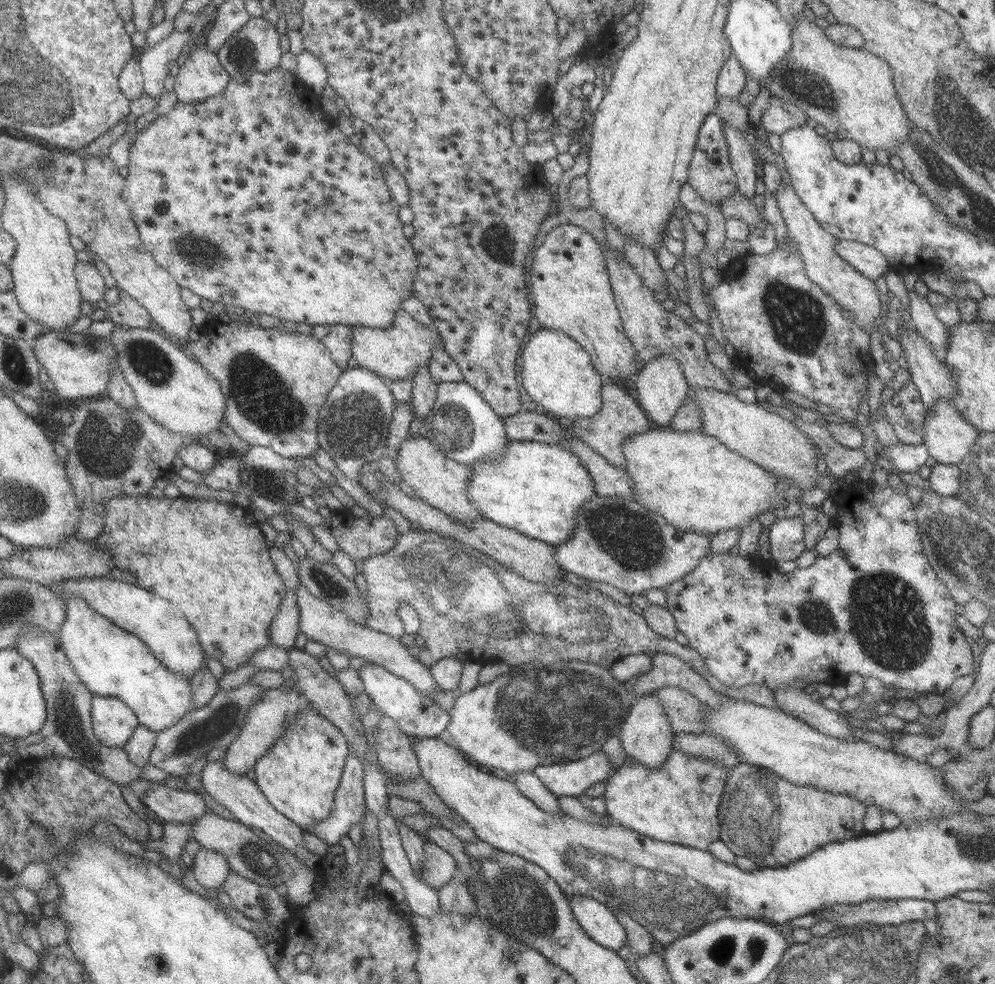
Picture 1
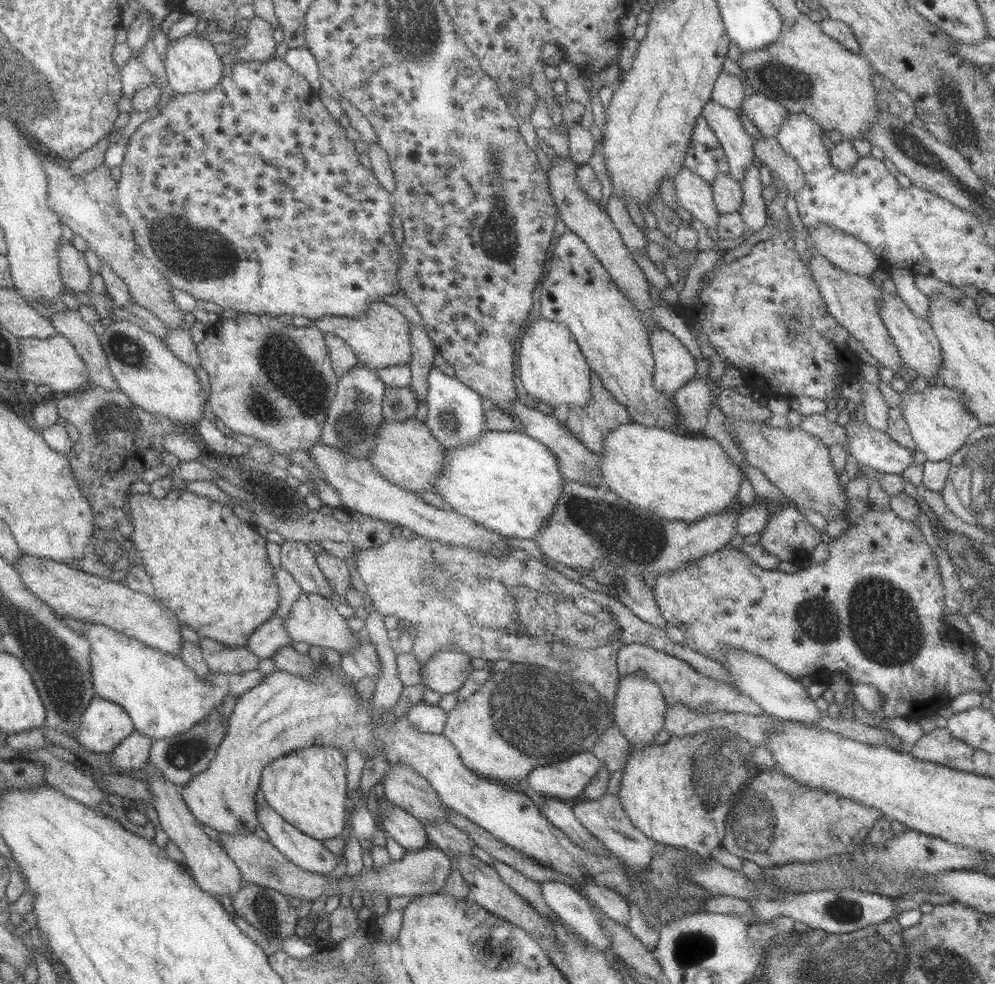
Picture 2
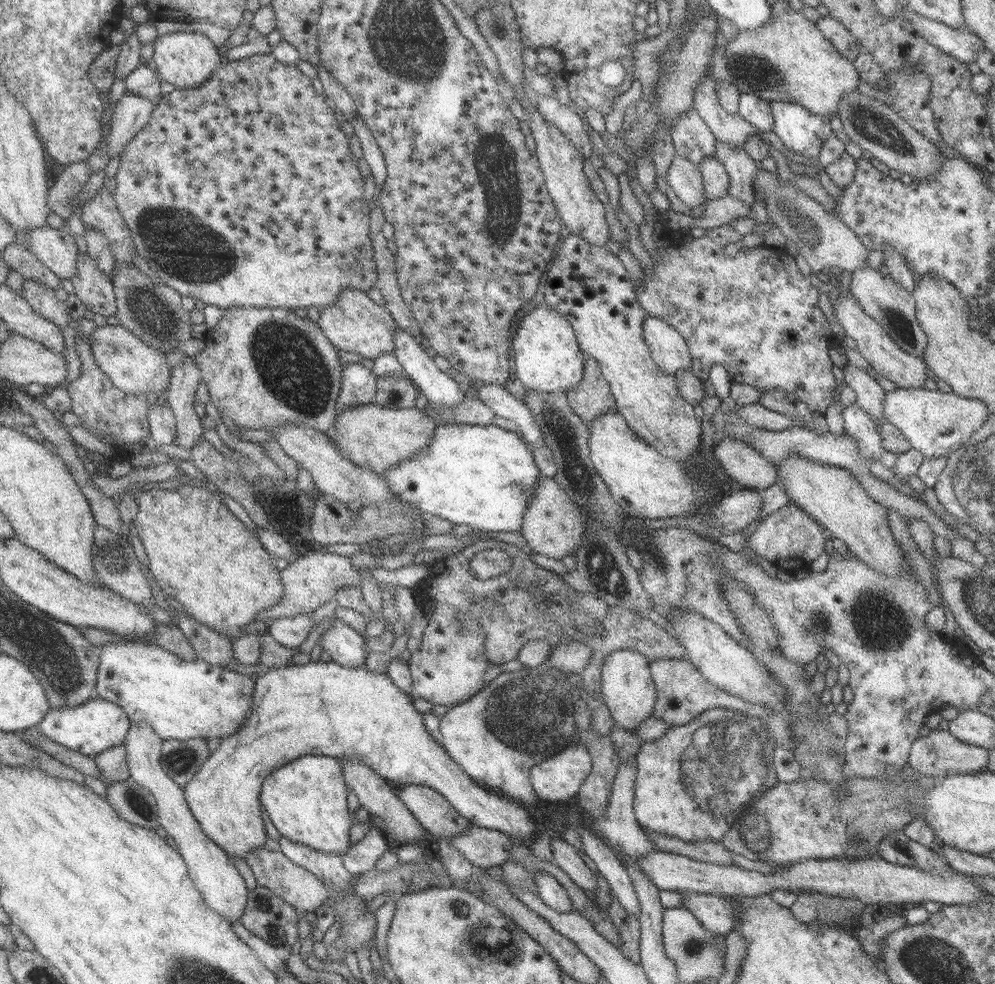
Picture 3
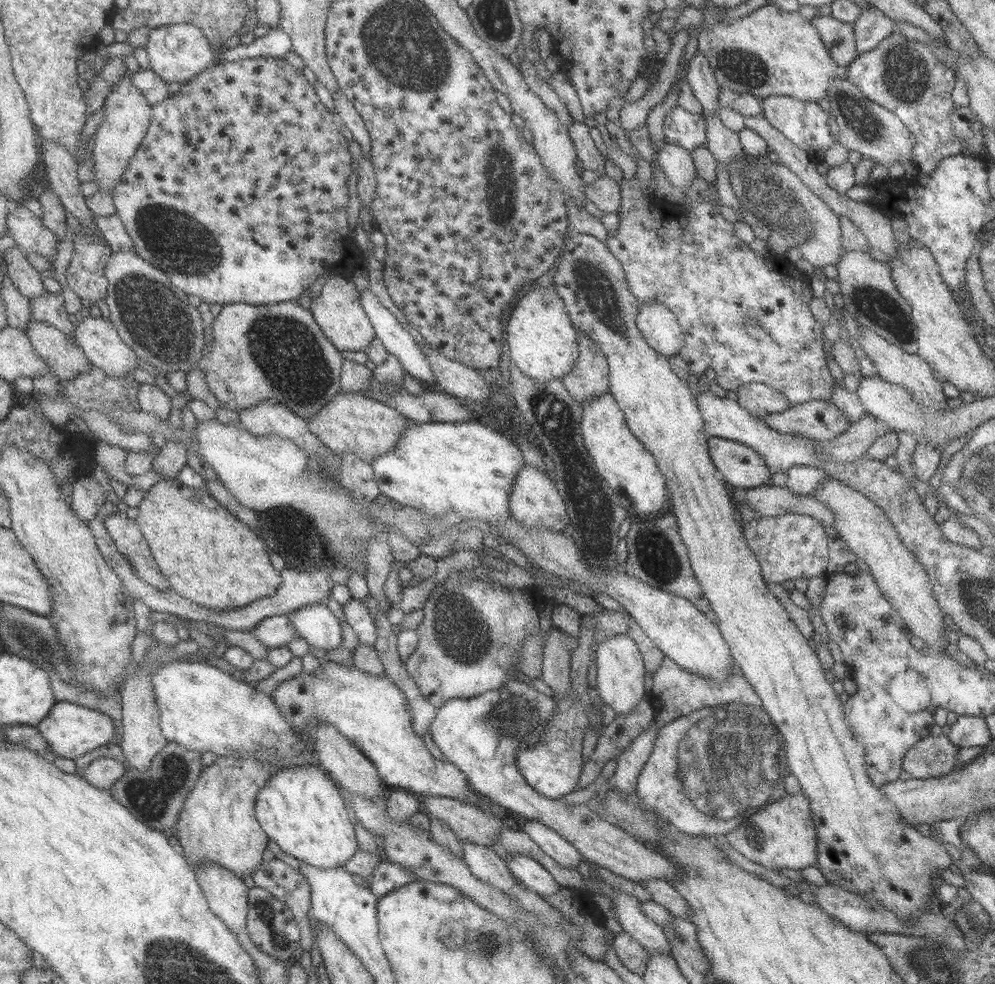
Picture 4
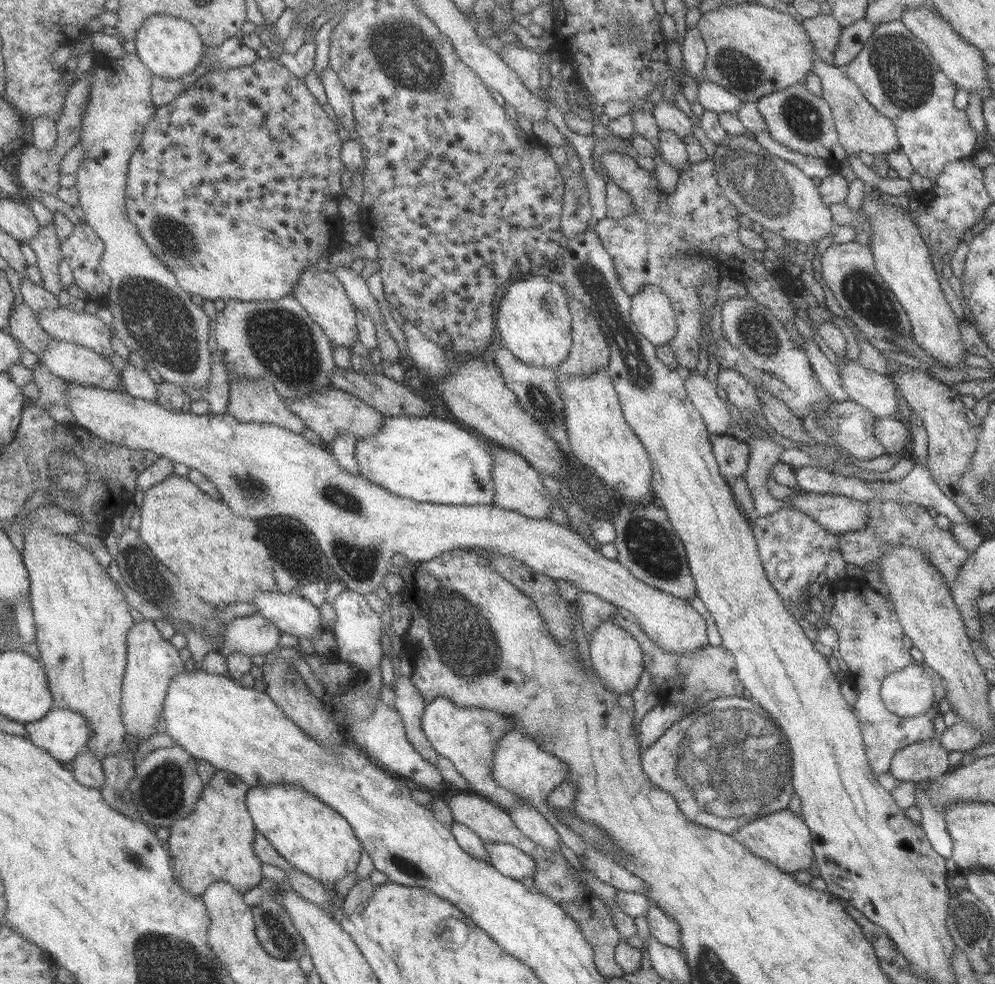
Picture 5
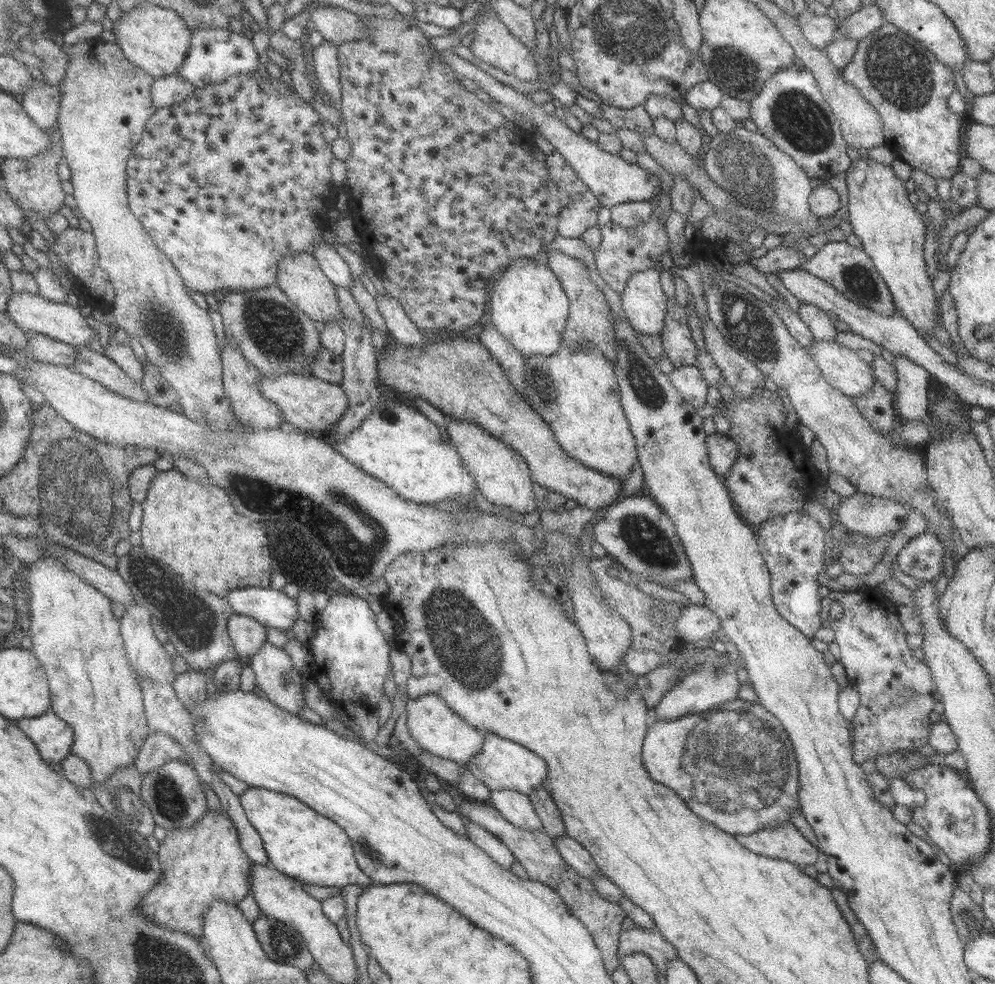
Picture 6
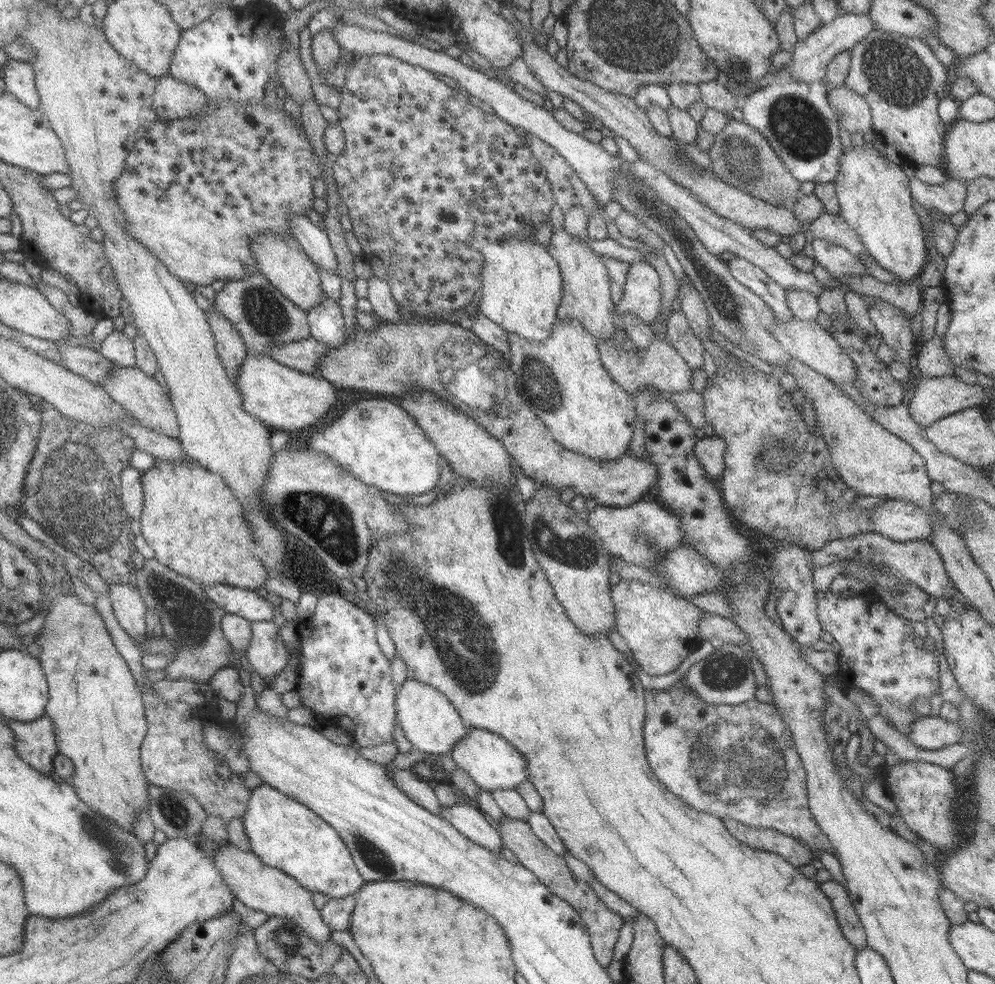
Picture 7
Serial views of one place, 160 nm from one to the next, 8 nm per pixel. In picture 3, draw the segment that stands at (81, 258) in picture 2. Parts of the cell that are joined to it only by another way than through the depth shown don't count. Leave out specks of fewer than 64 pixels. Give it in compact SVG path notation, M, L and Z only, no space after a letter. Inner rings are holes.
M49 226L26 232L30 253L42 261L58 278L73 277L78 269L80 252L68 226L56 230Z

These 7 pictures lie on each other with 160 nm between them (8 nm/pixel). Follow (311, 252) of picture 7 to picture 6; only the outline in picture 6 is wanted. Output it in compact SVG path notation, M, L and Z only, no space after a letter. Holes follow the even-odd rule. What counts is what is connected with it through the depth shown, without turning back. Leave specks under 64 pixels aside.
M328 243L316 244L313 258L320 263L322 272L335 284L349 290L353 273L344 258Z

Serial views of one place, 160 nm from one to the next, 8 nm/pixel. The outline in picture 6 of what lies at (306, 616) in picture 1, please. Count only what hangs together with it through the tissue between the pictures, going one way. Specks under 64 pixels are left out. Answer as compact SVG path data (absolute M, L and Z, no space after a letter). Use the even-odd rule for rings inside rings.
M232 614L227 622L229 638L241 657L251 657L266 638L266 626L243 614Z

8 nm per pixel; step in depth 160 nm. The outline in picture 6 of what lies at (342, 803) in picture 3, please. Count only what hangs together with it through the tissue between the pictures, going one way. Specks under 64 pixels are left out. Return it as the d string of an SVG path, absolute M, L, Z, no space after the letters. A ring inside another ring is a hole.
M249 786L239 798L250 824L262 837L270 867L306 884L339 889L348 885L367 887L376 884L362 872L351 840L333 820L316 813L292 796L267 788Z

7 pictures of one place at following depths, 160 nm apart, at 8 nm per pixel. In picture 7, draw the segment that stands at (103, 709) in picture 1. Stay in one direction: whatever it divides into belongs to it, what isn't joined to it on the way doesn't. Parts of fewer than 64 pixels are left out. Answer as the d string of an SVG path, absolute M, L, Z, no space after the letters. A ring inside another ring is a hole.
M44 714L31 722L6 720L17 738L18 756L38 772L51 776L53 760L58 752L58 734L54 720Z

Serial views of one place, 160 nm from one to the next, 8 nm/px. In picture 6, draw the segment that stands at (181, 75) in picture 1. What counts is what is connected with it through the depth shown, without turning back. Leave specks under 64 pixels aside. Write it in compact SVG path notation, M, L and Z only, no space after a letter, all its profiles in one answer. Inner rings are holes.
M142 3L124 12L113 28L115 40L126 58L154 77L176 73L190 46L191 28L182 17L175 10L154 3Z

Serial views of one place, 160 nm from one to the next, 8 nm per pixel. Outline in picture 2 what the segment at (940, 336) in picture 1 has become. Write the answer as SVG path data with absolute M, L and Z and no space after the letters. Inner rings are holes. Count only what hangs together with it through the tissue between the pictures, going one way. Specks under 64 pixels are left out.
M895 269L891 278L894 281L897 295L908 304L916 317L926 320L930 310L930 299L915 283L915 274L912 271Z

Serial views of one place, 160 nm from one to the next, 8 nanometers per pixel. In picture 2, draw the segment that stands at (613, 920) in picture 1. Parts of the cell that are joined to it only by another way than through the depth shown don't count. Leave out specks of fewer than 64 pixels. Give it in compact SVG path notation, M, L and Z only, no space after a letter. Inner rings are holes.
M548 880L540 885L546 904L567 926L575 930L580 939L584 939L593 950L605 951L612 946L587 896L563 882Z

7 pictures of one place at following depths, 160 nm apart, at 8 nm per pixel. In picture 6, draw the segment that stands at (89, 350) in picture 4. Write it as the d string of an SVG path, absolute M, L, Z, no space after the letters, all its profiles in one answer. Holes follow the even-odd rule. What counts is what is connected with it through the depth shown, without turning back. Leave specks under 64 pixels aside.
M14 293L5 312L21 330L52 337L54 340L59 340L75 347L86 345L98 333L87 324L86 316L80 312L79 308L74 308L67 303L55 303L54 301L46 300L46 297L40 296L39 293Z

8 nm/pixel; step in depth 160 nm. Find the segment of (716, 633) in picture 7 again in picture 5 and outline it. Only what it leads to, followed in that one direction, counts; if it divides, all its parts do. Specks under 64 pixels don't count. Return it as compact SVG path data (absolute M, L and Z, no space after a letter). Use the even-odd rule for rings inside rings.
M69 383L69 387L65 390L65 404L67 408L70 409L70 412L73 413L74 418L76 419L75 424L79 427L84 428L88 432L91 432L97 438L105 440L110 444L117 444L118 446L127 446L132 450L150 450L155 452L159 457L172 460L174 463L180 463L186 465L188 469L196 470L198 473L202 473L206 478L209 478L212 481L212 484L215 484L215 487L220 491L221 499L228 504L228 506L236 512L236 515L242 516L242 518L260 518L260 516L289 516L290 518L295 518L304 522L306 528L316 536L318 540L318 546L322 548L322 552L326 554L330 566L334 568L334 572L338 574L338 578L354 592L360 592L360 594L370 594L374 592L376 588L381 586L383 579L388 571L388 564L390 564L392 557L395 554L402 553L404 556L407 556L408 559L413 560L414 562L426 562L430 561L437 556L442 555L446 551L454 551L455 549L469 549L469 550L484 550L485 552L490 553L499 553L507 557L515 558L516 560L522 561L524 564L530 566L534 570L545 574L546 576L551 576L557 582L572 582L576 585L580 591L584 592L593 592L599 597L602 597L604 600L610 602L610 604L618 606L622 613L626 613L632 618L638 619L638 623L641 625L642 630L656 643L660 648L667 650L671 653L684 654L694 652L700 647L708 645L708 639L706 636L706 620L698 611L696 611L689 601L677 596L672 596L667 592L662 592L641 580L638 580L635 576L630 574L628 568L620 564L616 559L608 559L600 553L600 551L595 551L582 539L579 533L568 526L561 524L556 524L555 522L549 521L546 519L531 519L530 517L524 516L519 512L514 512L511 510L504 510L500 507L494 505L443 505L443 504L432 504L432 503L421 503L416 502L412 499L402 498L398 495L393 495L391 492L388 492L385 488L382 488L380 485L377 485L375 482L368 480L366 477L360 475L355 475L354 473L346 472L340 468L338 460L336 460L334 453L331 451L330 447L325 444L318 445L313 444L303 435L292 432L287 428L282 428L276 426L275 424L266 424L266 423L255 423L252 421L239 421L236 420L230 413L226 414L216 414L210 411L208 414L195 414L191 411L188 412L176 412L167 410L162 407L157 402L152 402L149 400L144 400L143 398L136 398L127 392L122 392L118 390L104 390L100 387L95 387L92 385L83 385L78 383Z

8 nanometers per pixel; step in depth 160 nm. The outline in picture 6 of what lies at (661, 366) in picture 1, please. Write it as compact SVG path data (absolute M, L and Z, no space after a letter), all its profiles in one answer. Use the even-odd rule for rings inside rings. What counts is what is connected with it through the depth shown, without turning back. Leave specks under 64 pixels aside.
M658 268L633 272L620 296L625 318L638 334L662 334L669 299L660 285Z

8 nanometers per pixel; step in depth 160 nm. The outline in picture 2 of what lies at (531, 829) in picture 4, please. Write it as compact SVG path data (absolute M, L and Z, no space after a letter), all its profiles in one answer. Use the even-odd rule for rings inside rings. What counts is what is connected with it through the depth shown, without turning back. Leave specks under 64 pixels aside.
M586 879L583 882L583 888L585 896L596 903L608 918L620 924L628 924L630 920L628 902L618 891L598 884L594 879Z

